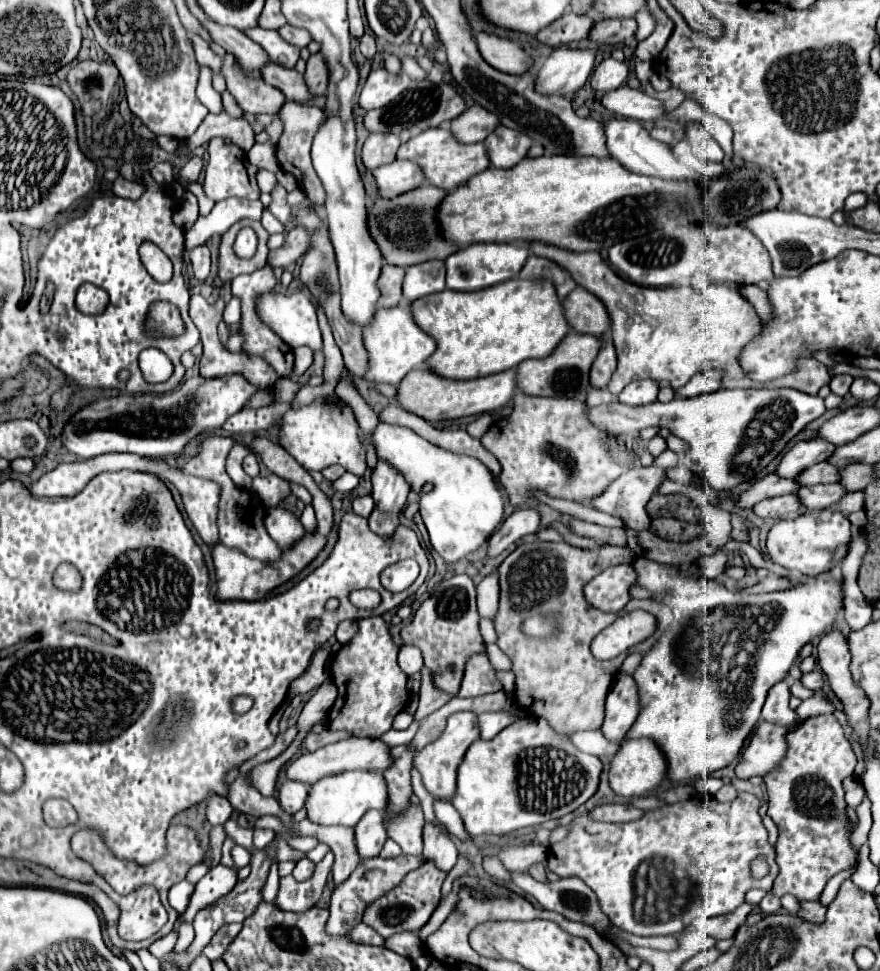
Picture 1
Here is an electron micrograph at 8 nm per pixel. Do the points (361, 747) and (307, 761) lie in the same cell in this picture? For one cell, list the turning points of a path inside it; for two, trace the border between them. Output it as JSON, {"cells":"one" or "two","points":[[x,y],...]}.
{"cells":"one","points":[[335,764]]}

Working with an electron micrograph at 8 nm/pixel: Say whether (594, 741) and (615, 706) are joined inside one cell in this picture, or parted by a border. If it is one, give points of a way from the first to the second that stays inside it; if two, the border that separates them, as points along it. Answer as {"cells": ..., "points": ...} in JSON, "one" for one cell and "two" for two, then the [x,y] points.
{"cells":"two","points":[[601,729],[601,731],[604,733],[604,736],[610,742],[620,744]]}

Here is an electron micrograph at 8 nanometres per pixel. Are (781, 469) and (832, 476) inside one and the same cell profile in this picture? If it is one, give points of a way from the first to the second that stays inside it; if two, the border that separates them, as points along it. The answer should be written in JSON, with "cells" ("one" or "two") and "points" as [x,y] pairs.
{"cells":"two","points":[[795,479],[807,467],[825,461]]}

